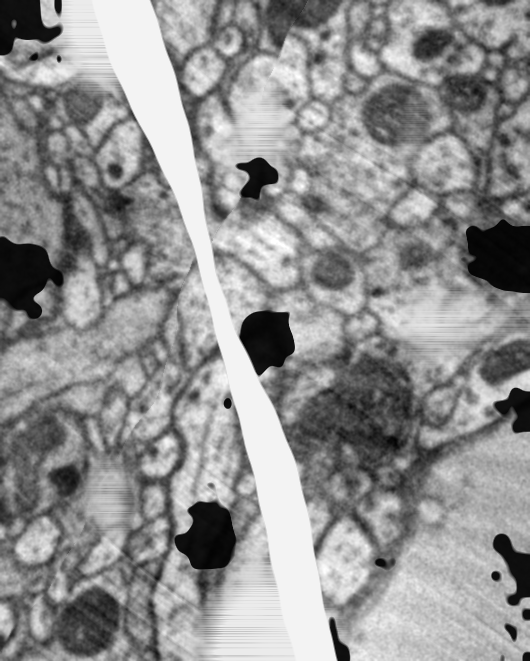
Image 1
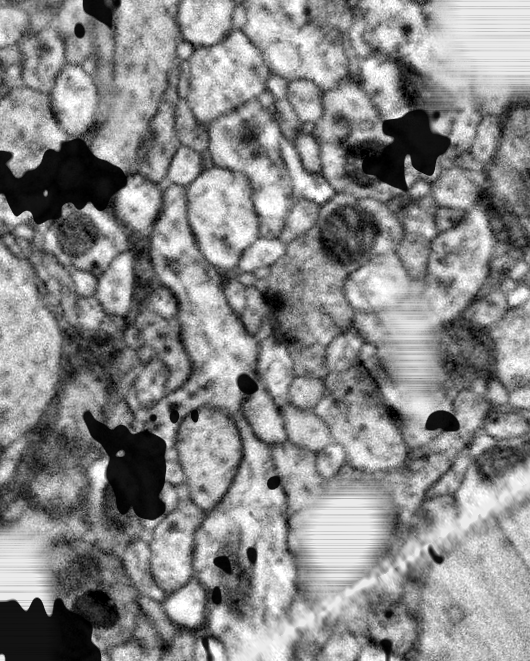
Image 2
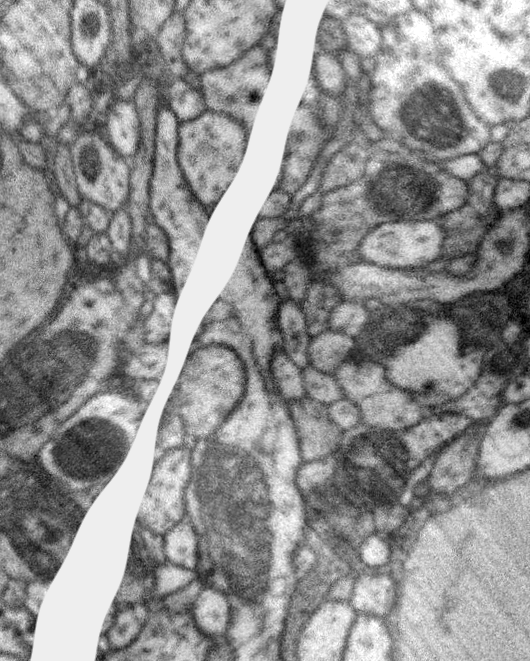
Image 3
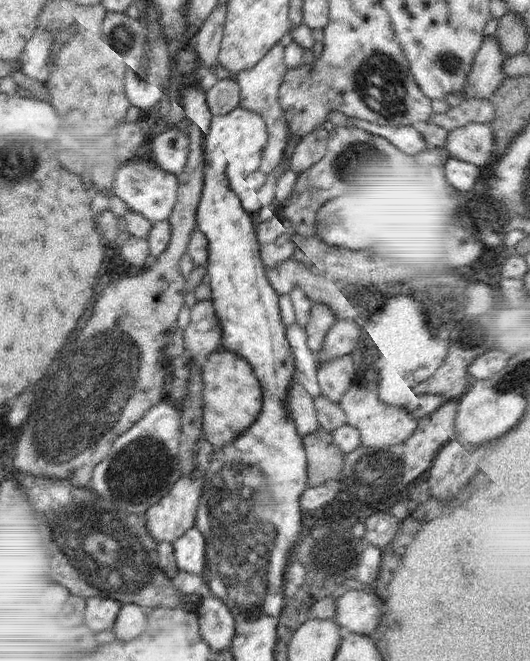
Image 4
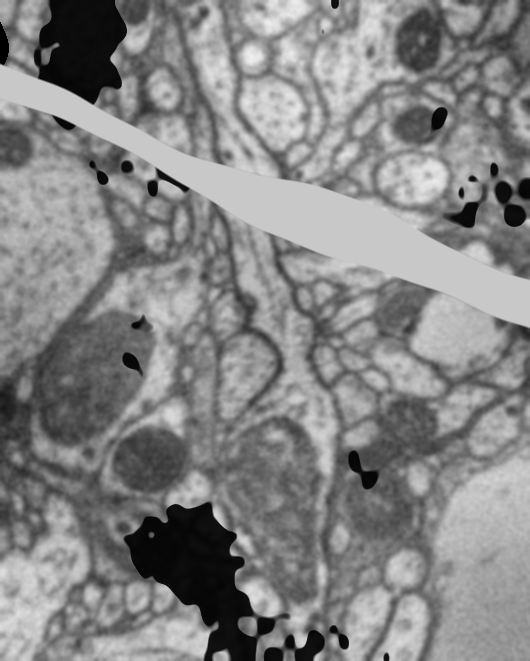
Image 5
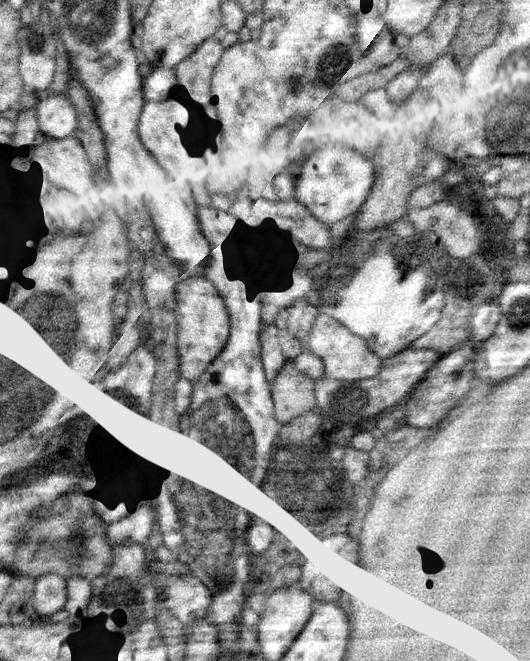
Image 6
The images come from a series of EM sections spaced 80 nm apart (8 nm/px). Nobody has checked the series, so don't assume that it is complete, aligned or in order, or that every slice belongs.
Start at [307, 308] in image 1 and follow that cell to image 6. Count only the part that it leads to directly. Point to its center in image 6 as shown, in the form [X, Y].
[293, 394]

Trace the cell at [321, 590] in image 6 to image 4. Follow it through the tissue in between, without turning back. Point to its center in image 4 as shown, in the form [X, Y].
[359, 611]

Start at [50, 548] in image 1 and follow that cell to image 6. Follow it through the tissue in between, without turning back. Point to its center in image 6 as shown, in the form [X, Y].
[51, 597]

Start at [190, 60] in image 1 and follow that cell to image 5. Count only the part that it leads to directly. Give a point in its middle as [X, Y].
[162, 90]

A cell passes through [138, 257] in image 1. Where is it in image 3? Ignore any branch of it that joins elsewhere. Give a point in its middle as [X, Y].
[163, 325]

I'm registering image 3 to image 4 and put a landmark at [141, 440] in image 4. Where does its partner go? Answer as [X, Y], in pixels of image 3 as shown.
[92, 426]

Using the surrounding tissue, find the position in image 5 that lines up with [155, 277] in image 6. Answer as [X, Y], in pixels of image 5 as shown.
[228, 311]

